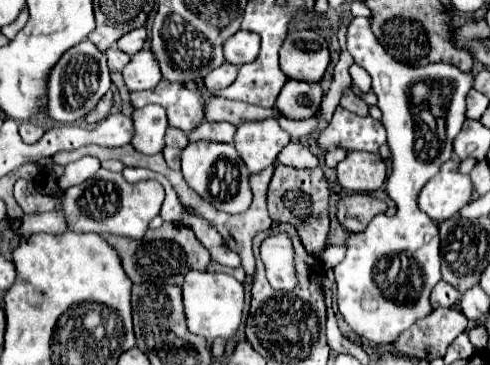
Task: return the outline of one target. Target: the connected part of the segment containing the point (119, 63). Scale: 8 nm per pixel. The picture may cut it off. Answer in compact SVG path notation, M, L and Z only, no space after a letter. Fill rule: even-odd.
M111 47L111 49L107 49L105 51L105 55L107 55L107 59L109 59L109 71L111 71L111 81L113 81L113 85L115 87L123 87L123 77L121 77L121 71L123 71L123 67L131 61L131 57L127 55L127 53L123 53L123 51L119 51L117 47Z

